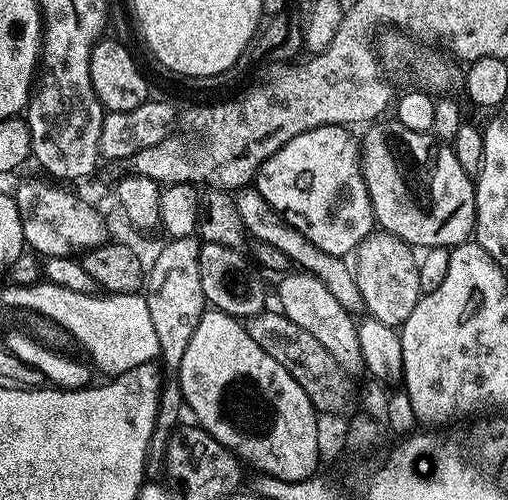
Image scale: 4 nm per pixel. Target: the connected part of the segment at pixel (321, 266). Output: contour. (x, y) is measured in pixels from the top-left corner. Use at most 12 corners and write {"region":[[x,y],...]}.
{"region":[[243,188],[245,232],[311,273],[349,311],[363,308],[347,262],[320,251],[260,196]]}

